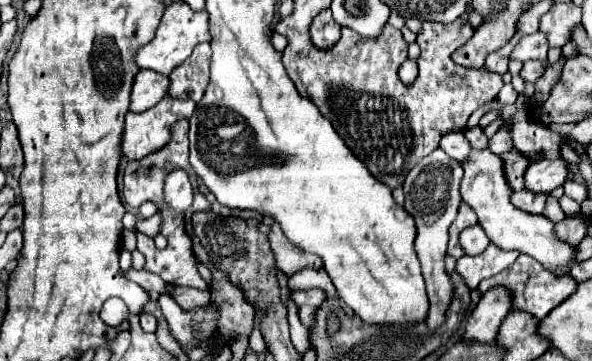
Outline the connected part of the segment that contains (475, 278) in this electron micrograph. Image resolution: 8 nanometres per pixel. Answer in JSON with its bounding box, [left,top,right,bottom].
[456,244,518,290]

